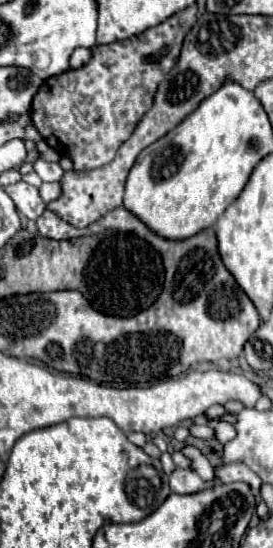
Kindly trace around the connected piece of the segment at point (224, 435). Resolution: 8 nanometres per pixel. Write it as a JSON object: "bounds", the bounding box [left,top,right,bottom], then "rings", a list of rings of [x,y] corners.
{"bounds":[209,419,235,443],"rings":[[[213,419],[213,421],[209,421],[209,425],[211,427],[215,427],[215,433],[217,433],[217,441],[219,443],[227,443],[227,441],[231,441],[233,437],[235,437],[235,427],[233,425],[229,425],[229,423],[225,423],[225,421],[217,421],[217,419]]]}

